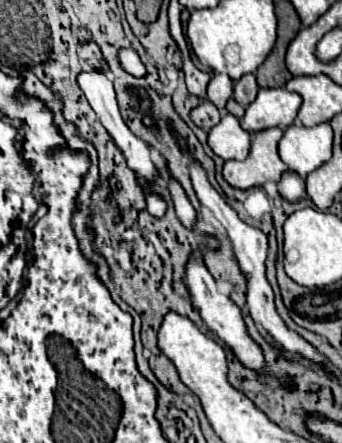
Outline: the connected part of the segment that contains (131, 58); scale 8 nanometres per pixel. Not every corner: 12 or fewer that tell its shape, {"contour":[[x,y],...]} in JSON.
{"contour":[[132,46],[120,48],[122,68],[134,78],[148,74]]}

